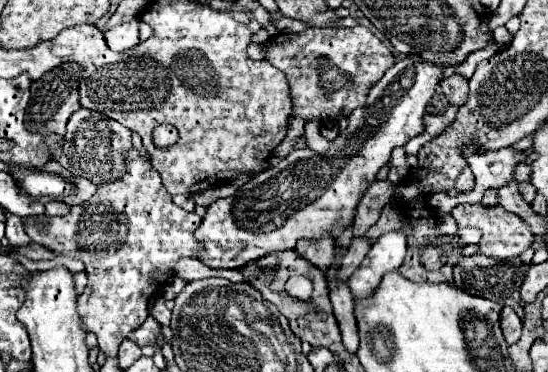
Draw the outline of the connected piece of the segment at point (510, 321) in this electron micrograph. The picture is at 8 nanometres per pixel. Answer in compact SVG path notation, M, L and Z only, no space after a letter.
M503 307L501 313L501 329L505 335L505 341L511 345L521 337L521 319L515 315L515 311L511 307Z

